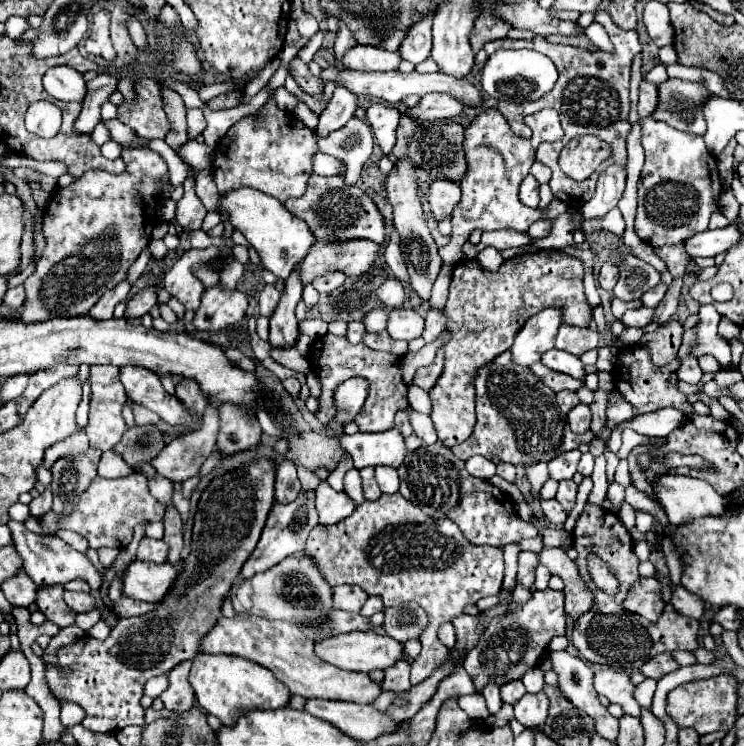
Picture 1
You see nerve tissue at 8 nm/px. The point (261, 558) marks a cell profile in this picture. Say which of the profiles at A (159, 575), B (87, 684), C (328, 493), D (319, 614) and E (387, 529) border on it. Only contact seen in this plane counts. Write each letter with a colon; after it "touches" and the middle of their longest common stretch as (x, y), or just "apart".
A: apart
B: touches (258, 541)
C: touches (315, 509)
D: touches (272, 566)
E: touches (308, 536)

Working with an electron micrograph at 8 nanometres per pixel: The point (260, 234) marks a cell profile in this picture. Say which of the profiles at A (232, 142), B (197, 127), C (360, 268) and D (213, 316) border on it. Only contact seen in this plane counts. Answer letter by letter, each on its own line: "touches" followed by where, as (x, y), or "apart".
A: touches (254, 189)
B: apart
C: touches (304, 257)
D: apart

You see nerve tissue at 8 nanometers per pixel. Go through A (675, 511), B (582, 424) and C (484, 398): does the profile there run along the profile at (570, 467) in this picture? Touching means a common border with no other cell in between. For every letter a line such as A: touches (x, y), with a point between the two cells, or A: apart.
A: apart
B: apart
C: touches (562, 453)

